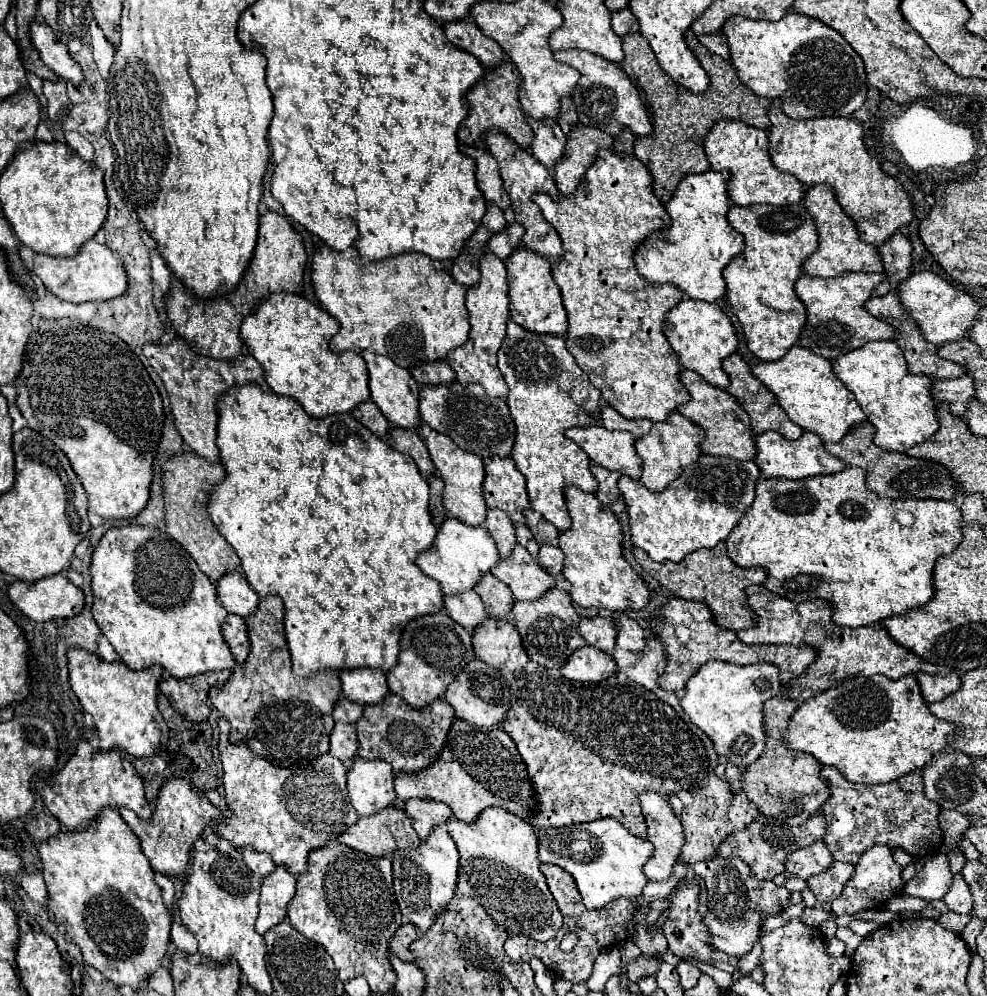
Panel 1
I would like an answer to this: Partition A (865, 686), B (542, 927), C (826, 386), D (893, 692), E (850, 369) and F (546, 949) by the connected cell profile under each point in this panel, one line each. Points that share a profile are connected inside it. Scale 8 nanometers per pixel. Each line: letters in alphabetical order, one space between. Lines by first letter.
A D
B
C
E
F

